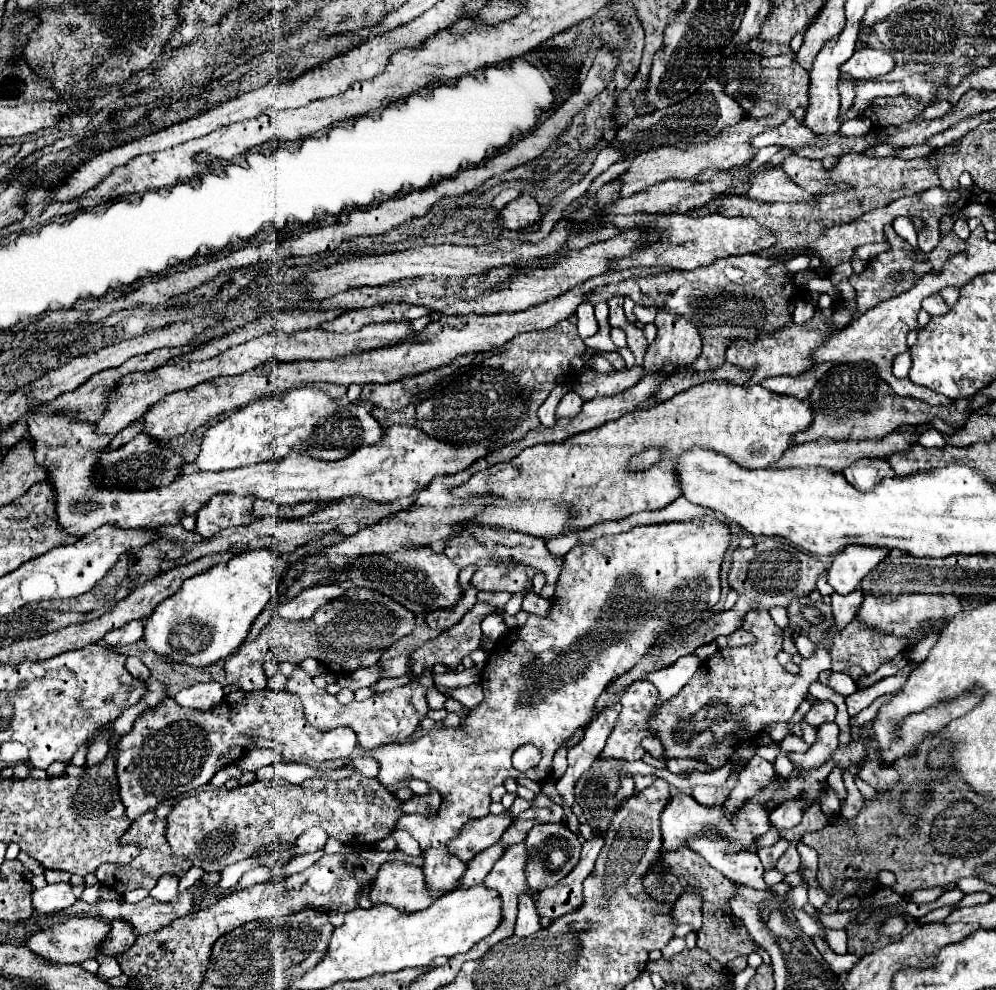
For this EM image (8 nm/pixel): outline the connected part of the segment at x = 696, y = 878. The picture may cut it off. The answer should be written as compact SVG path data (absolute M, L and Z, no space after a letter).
M689 848L663 854L661 864L643 880L645 880L645 890L657 902L675 902L685 890L699 890L703 894L703 926L697 936L697 946L709 952L711 958L715 958L723 966L737 956L747 956L755 952L755 944L747 936L745 926L741 926L741 920L733 918L733 912L729 910L729 898L733 898L733 886L737 884L729 882L729 878L725 878L719 870L711 868L709 862L701 858L701 854Z

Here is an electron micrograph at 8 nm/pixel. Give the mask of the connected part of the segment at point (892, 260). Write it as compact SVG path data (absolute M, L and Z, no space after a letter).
M899 242L891 244L891 250L873 258L863 274L853 274L849 282L857 292L857 316L865 310L871 310L877 302L909 290L917 276L903 276L901 282L895 280L895 274L905 274L905 268L911 268L911 256L905 256L905 244Z

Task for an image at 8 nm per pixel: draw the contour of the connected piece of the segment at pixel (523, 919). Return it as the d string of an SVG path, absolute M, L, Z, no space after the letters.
M523 894L519 898L519 916L517 916L517 924L515 924L515 934L517 936L529 936L535 934L541 926L541 916L537 914L529 894Z

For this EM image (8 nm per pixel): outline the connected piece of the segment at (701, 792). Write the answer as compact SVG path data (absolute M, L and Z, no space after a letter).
M738 758L733 761L735 763L734 769L723 787L695 786L695 788L691 790L691 796L693 796L699 804L713 806L713 804L721 804L721 802L725 802L727 800L731 790L735 786L738 772L746 765L747 762L744 758Z

